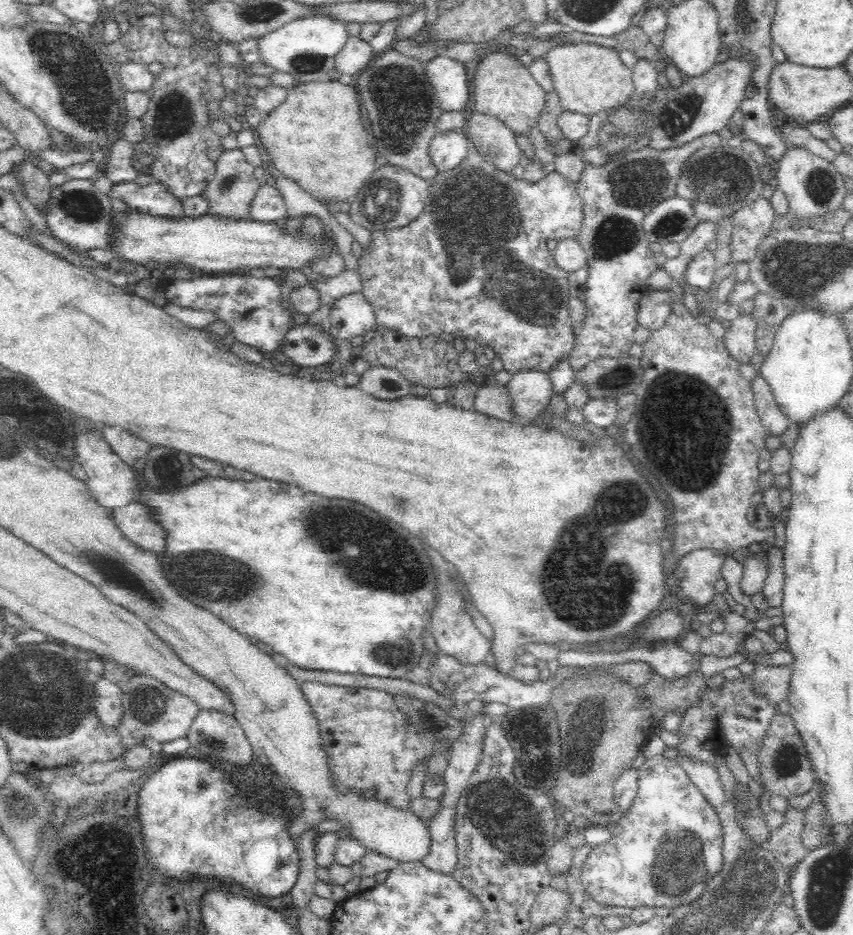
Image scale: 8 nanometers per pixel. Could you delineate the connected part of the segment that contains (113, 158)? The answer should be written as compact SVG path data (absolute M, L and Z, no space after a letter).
M125 139L114 142L105 170L105 176L112 184L133 182L139 176L140 173L132 165L134 145Z

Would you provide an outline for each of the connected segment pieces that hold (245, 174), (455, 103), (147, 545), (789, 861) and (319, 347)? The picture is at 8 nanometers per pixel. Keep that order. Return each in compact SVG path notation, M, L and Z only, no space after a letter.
M224 149L216 160L216 176L207 184L205 192L201 195L208 203L207 214L217 216L220 220L251 220L251 205L260 188L254 177L254 169L255 167L244 157L242 149Z
M442 54L426 63L424 71L440 112L464 112L469 101L464 63Z
M130 501L124 506L109 509L116 530L140 550L159 555L164 550L163 530L152 520L149 510Z
M788 805L784 812L784 824L771 831L766 848L786 869L791 870L807 854L802 848L801 830L804 811Z
M305 323L292 326L284 333L280 345L286 363L295 368L326 366L332 358L334 337L324 334L320 326Z

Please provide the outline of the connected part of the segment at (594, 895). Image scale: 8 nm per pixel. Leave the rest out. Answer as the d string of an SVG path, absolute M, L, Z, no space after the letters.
M656 754L646 758L645 762L638 769L638 790L631 800L630 806L622 813L622 816L611 825L612 836L606 844L593 847L590 856L584 862L584 870L582 870L582 884L588 895L601 906L608 905L612 907L626 907L634 910L634 908L680 908L686 905L696 903L700 898L707 895L708 880L712 880L714 876L720 874L720 868L724 866L724 827L717 809L714 808L708 797L690 780L687 772L678 765L676 760L670 760L664 754Z

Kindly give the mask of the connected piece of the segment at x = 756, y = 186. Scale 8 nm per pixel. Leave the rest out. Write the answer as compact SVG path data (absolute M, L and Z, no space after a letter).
M724 141L718 147L702 148L688 157L684 162L680 180L675 184L676 196L690 203L697 224L711 222L717 235L722 220L736 215L763 197L764 184L760 171L756 162L740 147L732 148Z

